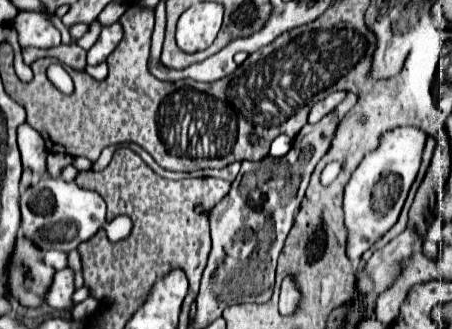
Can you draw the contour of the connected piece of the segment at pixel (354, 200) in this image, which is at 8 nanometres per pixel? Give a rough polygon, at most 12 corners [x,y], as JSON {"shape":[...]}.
{"shape":[[427,133],[381,135],[345,187],[347,257],[389,231]]}

